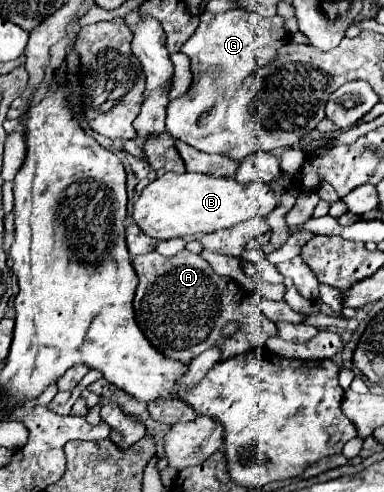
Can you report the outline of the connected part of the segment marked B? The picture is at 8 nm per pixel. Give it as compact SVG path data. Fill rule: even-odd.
M166 173L152 181L134 203L134 221L136 225L156 239L174 239L186 235L200 235L200 233L214 233L218 229L232 229L238 223L244 223L252 217L266 217L278 205L276 193L270 183L238 183L234 177L212 177L206 173Z

